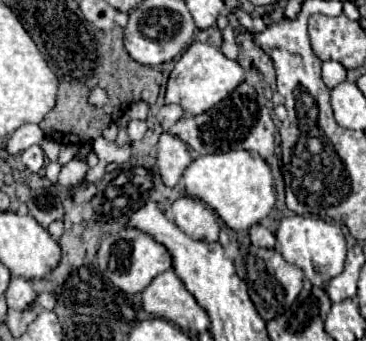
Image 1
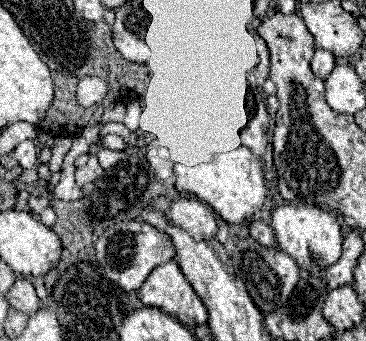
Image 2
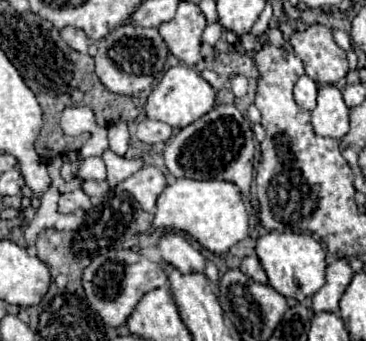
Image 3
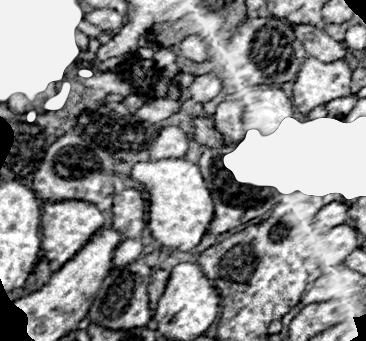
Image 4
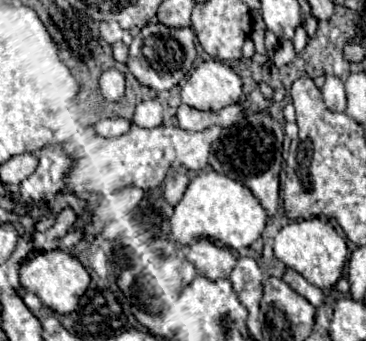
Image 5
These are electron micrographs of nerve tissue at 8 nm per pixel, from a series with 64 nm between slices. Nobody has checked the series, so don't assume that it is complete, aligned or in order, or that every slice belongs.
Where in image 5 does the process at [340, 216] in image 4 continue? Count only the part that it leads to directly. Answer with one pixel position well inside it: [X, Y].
[335, 92]

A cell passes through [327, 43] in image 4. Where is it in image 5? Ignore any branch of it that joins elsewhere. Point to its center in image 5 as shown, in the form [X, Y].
[176, 11]

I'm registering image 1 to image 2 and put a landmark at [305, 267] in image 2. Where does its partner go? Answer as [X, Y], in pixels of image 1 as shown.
[307, 279]

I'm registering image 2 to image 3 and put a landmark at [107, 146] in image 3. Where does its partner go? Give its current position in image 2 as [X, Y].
[121, 118]

